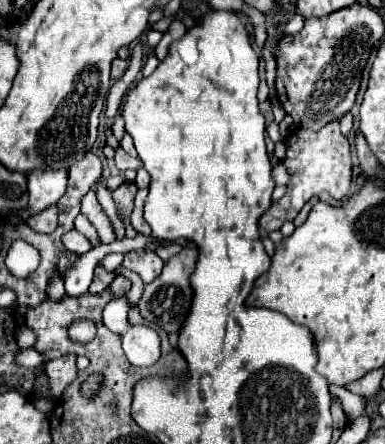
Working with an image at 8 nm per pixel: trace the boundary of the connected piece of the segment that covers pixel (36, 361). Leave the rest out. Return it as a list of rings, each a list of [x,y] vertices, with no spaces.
[[[33,347],[28,349],[20,349],[16,354],[16,362],[27,368],[34,368],[44,365],[49,361],[45,356],[39,354]]]

